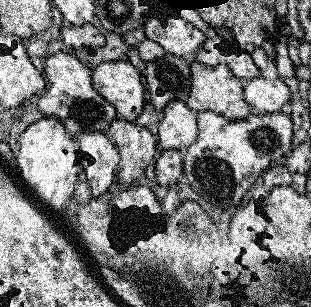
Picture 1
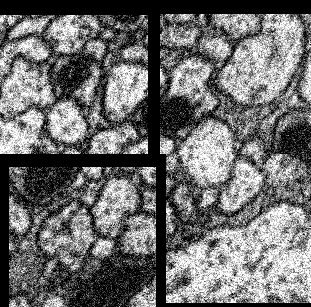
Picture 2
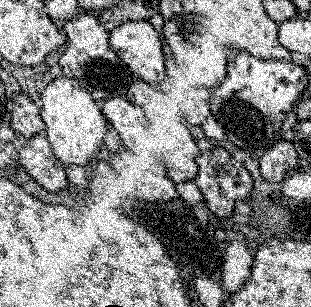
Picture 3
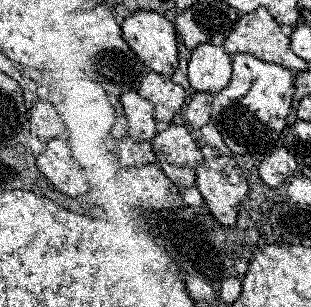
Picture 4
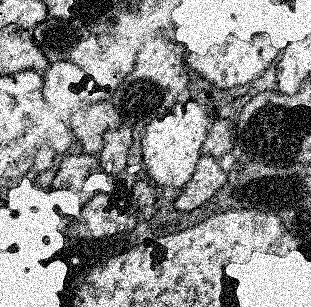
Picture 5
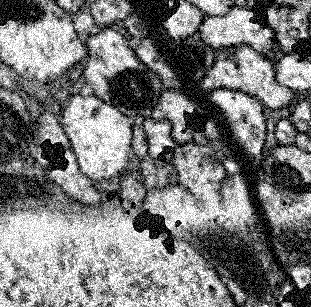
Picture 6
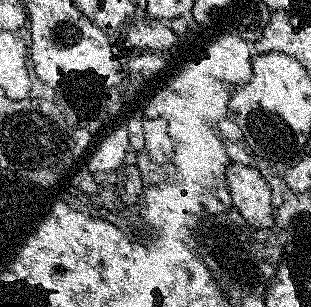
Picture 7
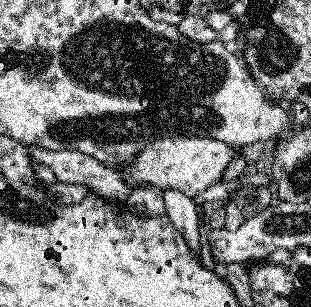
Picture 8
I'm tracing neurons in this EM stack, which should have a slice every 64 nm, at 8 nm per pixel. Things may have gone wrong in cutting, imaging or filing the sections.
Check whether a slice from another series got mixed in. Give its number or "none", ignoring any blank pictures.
8

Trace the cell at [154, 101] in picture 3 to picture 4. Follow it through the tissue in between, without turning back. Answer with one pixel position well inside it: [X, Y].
[168, 99]

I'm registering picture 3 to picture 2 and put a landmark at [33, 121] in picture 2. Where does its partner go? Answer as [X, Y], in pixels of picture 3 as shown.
[240, 63]

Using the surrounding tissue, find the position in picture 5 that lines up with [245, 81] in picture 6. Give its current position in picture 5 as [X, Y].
[1, 64]

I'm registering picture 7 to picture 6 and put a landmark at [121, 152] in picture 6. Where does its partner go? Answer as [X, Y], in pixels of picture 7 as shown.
[119, 145]

